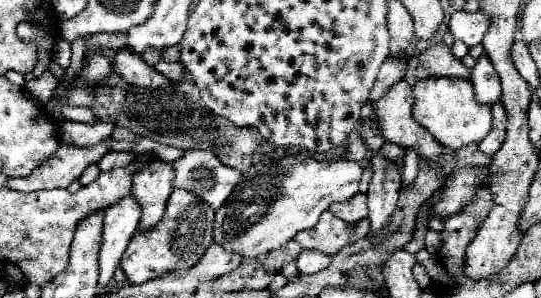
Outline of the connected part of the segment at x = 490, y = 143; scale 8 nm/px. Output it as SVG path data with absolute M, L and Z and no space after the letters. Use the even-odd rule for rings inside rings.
M496 103L492 107L492 117L494 117L494 123L492 123L490 133L478 143L478 149L484 155L494 155L500 149L500 145L504 143L504 135L506 135L506 111L504 111L502 103Z

